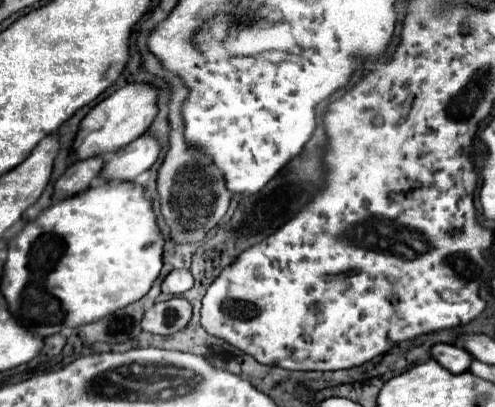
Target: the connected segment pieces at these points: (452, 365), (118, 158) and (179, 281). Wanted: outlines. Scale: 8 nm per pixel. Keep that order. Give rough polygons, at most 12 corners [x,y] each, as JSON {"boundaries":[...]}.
{"boundaries":[[[436,344],[432,356],[452,374],[470,370],[472,356],[454,344]],[[142,134],[104,162],[102,180],[132,182],[152,168],[160,146]],[[172,270],[162,292],[180,296],[190,290],[194,278],[190,270]]]}

